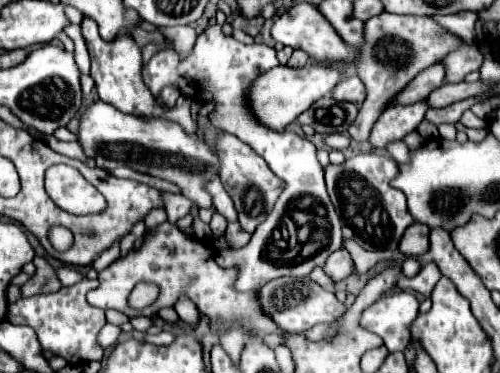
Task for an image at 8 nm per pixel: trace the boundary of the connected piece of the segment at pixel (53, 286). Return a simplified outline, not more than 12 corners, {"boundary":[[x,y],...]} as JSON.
{"boundary":[[39,255],[37,271],[23,285],[23,297],[61,289],[55,269]]}

